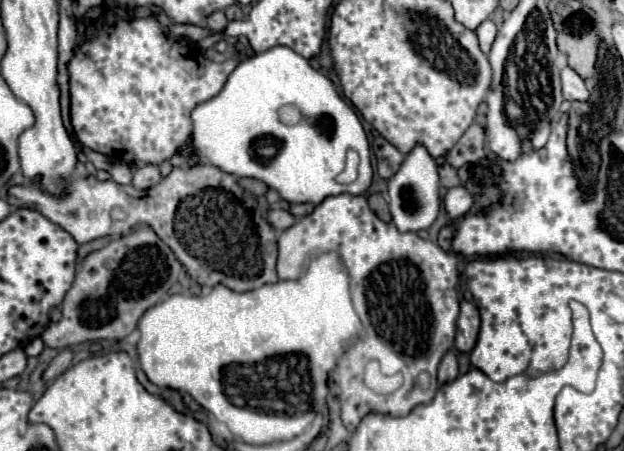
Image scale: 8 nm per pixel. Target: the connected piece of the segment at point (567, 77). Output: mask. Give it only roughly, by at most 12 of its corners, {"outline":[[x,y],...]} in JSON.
{"outline":[[570,67],[562,69],[566,101],[590,97],[584,79]]}

